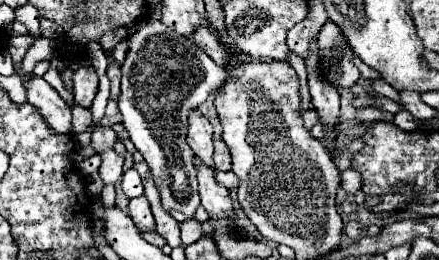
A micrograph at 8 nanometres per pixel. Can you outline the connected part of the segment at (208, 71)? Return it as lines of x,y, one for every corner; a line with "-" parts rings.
145,19
139,25
139,31
135,31
129,37
129,53
121,65
123,79
121,79
121,97
119,97
119,109
123,115
123,125
129,131
129,137
137,151
143,155
145,163
149,165
149,171
153,175
155,187
161,195
163,209
177,219
179,223
195,219
195,211
201,205
199,193
197,193
197,171
193,165
193,151
189,149
185,137
187,137
187,117
193,109
197,109
211,93
219,91
219,83
227,79
227,71
213,63
201,47
191,43
189,39
177,35
173,29
165,27
157,19

